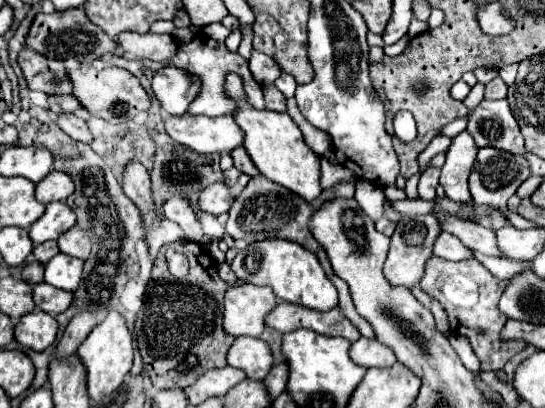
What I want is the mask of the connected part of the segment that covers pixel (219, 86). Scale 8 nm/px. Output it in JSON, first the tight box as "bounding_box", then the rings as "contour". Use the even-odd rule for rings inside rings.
{"bounding_box":[173,34,263,116],"contour":[[[197,34],[191,42],[181,44],[177,56],[173,58],[175,66],[185,68],[187,72],[195,74],[197,78],[201,78],[203,88],[197,96],[197,100],[193,100],[193,104],[189,106],[189,114],[193,116],[223,116],[223,114],[233,114],[237,112],[237,104],[233,104],[233,100],[229,100],[229,96],[225,96],[225,76],[229,72],[237,72],[243,78],[243,88],[245,88],[245,98],[249,100],[249,104],[257,110],[263,110],[263,92],[261,92],[261,84],[253,78],[247,60],[239,54],[239,52],[231,52],[227,50],[225,42],[217,42],[205,34]]]}

